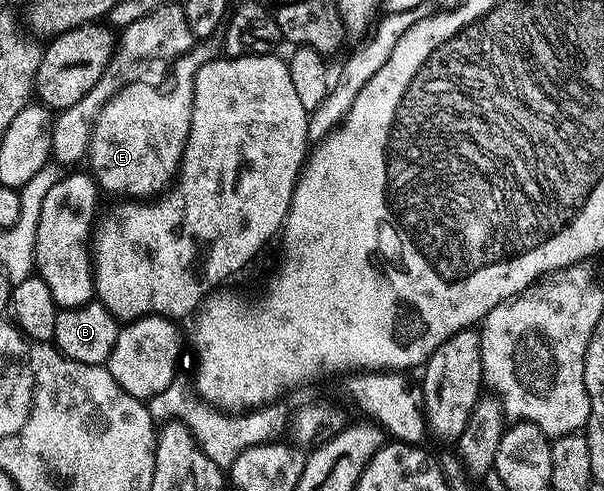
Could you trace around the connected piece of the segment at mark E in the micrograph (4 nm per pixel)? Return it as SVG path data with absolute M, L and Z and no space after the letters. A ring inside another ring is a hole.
M203 39L194 45L189 51L185 51L180 57L174 58L170 62L169 68L171 68L171 74L167 77L167 82L163 85L163 93L155 85L146 85L143 79L136 79L131 82L130 85L124 87L121 91L117 91L117 95L113 95L97 115L94 125L91 127L89 134L89 140L85 145L85 157L87 153L87 161L89 166L89 172L95 179L96 185L99 186L100 190L104 194L107 193L123 193L124 195L133 199L151 199L156 195L164 192L174 182L175 174L179 172L179 164L183 158L183 152L185 151L185 143L187 142L187 136L189 135L189 127L191 126L191 112L193 111L193 87L195 86L195 80L197 79L197 71L201 71L201 67L205 63L215 60L216 57L220 56L221 45L218 40L215 39Z

